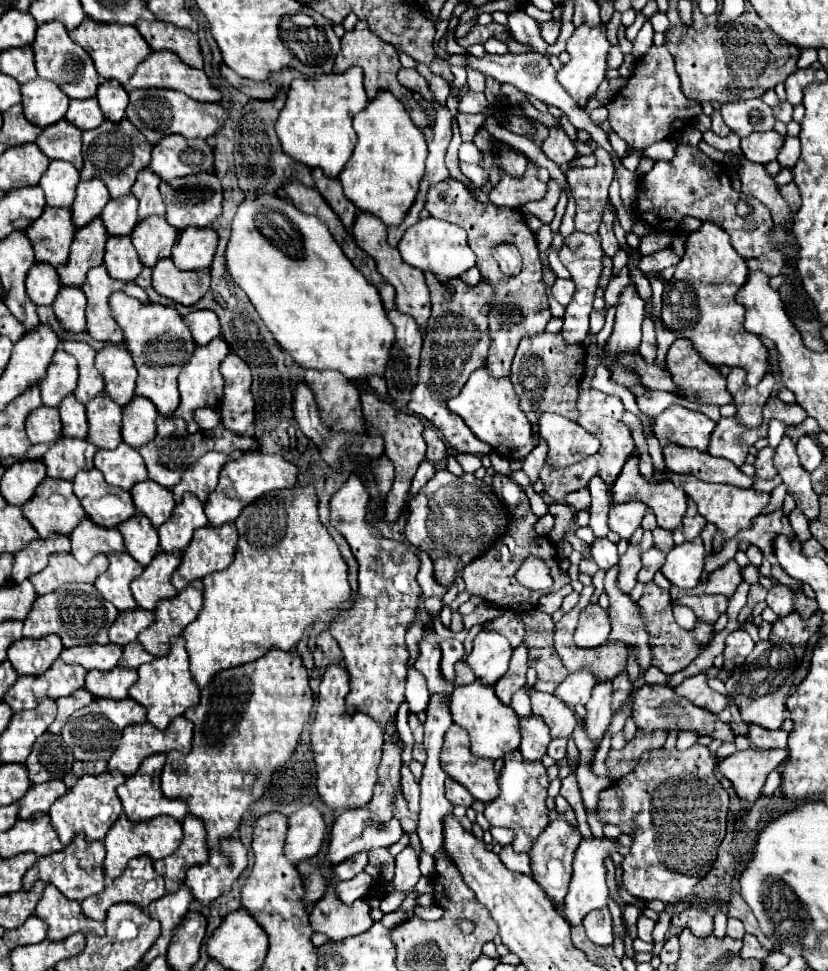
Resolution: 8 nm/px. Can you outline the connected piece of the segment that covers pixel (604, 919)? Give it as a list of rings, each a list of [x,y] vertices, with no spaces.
[[[609,908],[593,910],[585,916],[583,926],[591,942],[599,946],[613,946],[613,928],[611,928],[611,914]]]

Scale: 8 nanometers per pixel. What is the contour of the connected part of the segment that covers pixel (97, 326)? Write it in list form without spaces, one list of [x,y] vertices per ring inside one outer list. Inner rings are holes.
[[[101,264],[97,268],[91,268],[87,274],[85,284],[81,286],[87,296],[87,332],[101,342],[123,342],[123,330],[119,324],[111,318],[111,310],[107,306],[109,296],[117,290],[137,298],[139,302],[149,302],[143,288],[139,288],[135,282],[119,282],[113,280],[107,274],[107,268]]]

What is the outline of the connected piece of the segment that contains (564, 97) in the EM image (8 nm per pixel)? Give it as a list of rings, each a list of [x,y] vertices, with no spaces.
[[[485,52],[483,58],[475,58],[475,56],[471,56],[471,54],[453,54],[453,56],[447,58],[447,62],[449,62],[451,66],[477,70],[477,72],[481,72],[483,76],[493,78],[493,80],[497,80],[497,82],[513,84],[513,86],[519,88],[521,92],[531,94],[531,96],[543,100],[545,104],[563,110],[563,114],[569,118],[569,122],[571,122],[577,130],[587,130],[597,146],[601,146],[601,148],[605,148],[609,154],[613,154],[613,148],[611,148],[611,144],[609,144],[609,140],[607,140],[607,134],[605,134],[599,126],[595,126],[595,124],[591,122],[589,114],[585,112],[585,108],[579,108],[579,106],[573,102],[573,98],[559,86],[559,82],[555,80],[557,72],[555,72],[555,68],[549,64],[549,60],[547,60],[543,54],[539,54],[539,52],[527,52],[527,54],[505,54],[505,56],[499,56],[499,54],[487,54],[487,52]]]

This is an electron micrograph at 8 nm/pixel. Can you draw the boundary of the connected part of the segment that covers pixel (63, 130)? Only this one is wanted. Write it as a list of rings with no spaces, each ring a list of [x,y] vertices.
[[[59,120],[55,126],[43,128],[41,136],[35,140],[41,152],[51,160],[73,162],[77,170],[83,168],[81,158],[81,130],[67,120]]]

